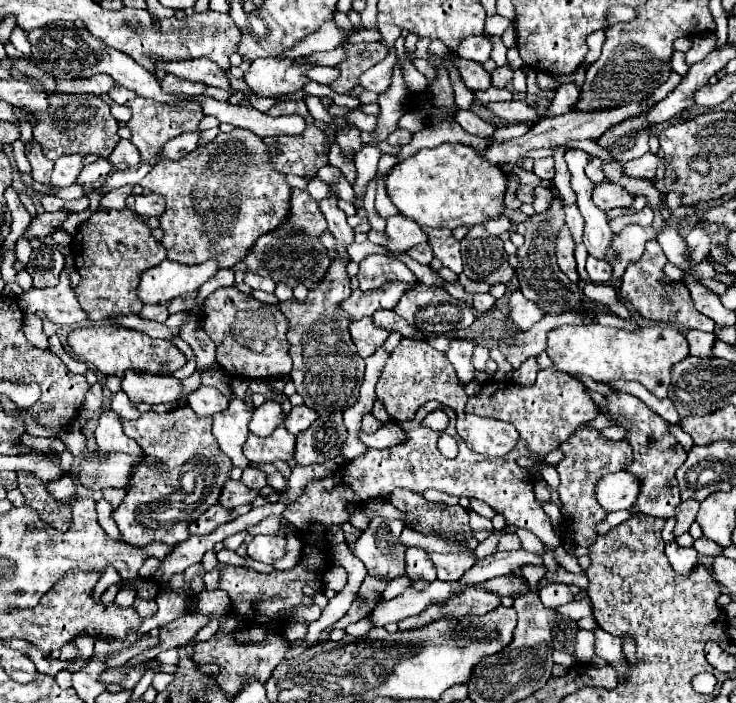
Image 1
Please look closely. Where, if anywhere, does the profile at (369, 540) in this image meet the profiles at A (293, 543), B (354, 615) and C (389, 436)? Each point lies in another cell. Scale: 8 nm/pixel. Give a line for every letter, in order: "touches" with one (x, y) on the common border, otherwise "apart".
A: apart
B: touches (378, 578)
C: apart

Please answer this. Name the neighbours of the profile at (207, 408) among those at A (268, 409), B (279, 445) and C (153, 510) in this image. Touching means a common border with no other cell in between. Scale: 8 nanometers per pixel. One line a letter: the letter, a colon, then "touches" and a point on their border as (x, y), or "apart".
A: apart
B: apart
C: touches (197, 413)

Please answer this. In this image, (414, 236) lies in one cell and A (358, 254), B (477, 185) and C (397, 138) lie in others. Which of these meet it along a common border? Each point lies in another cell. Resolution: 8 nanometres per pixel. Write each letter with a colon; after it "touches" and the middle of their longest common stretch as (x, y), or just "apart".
A: touches (387, 250)
B: touches (410, 219)
C: apart

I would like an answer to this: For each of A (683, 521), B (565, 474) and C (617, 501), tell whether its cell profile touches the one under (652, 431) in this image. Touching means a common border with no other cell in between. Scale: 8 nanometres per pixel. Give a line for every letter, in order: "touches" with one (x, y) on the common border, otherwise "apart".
A: touches (675, 508)
B: touches (631, 450)
C: touches (638, 486)

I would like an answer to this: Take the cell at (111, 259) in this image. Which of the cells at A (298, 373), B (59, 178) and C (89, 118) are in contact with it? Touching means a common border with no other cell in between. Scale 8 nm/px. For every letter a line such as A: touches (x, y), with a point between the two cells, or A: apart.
A: apart
B: apart
C: apart

